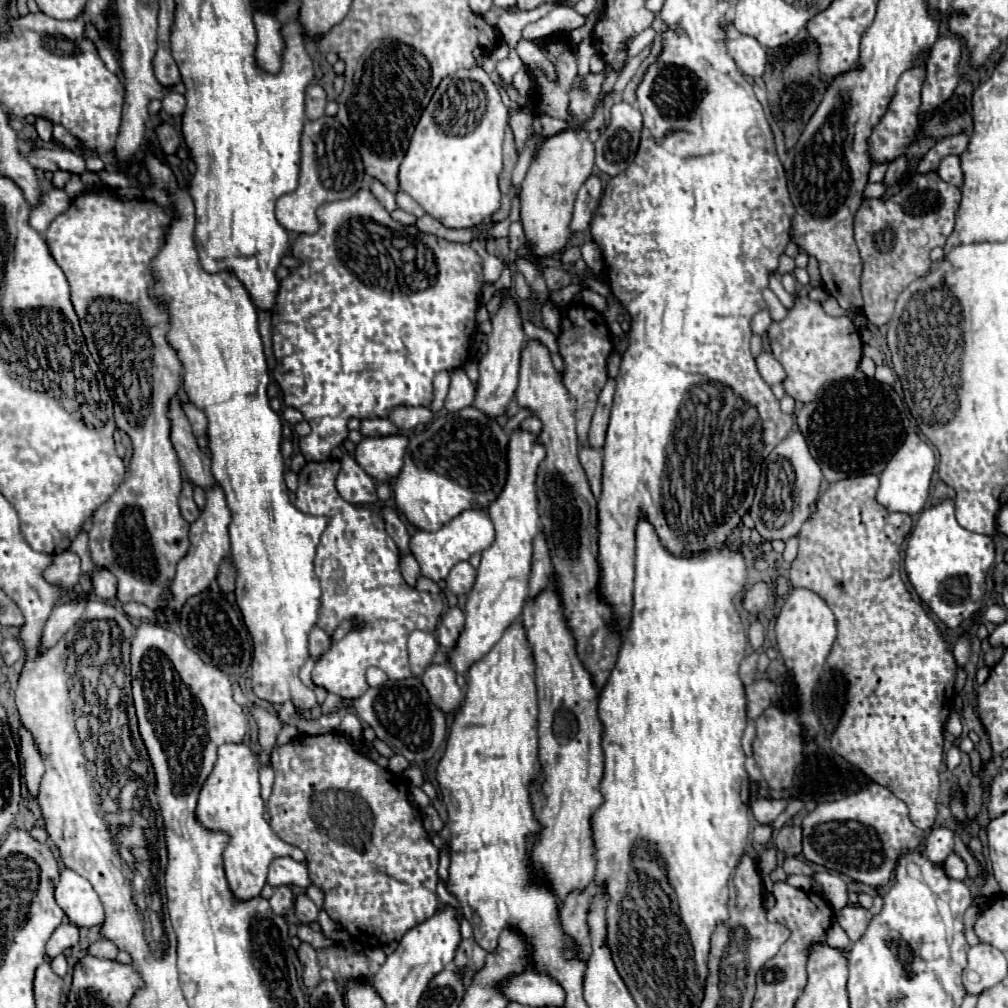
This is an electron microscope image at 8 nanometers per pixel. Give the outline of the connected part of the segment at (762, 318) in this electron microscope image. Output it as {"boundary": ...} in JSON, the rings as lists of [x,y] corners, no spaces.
{"boundary":[[[766,309],[760,311],[760,313],[756,313],[756,315],[752,317],[752,333],[764,335],[764,333],[768,331],[770,323],[772,323],[772,319],[770,319],[770,313],[768,313]]]}

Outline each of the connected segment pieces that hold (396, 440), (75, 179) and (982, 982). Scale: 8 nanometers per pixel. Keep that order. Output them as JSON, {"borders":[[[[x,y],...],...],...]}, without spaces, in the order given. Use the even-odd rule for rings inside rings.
{"borders":[[[[404,435],[390,437],[364,437],[354,451],[356,463],[374,479],[390,481],[402,469],[402,457],[408,439]]],[[[72,174],[64,187],[64,190],[71,199],[82,194],[85,191],[85,186],[81,181],[80,175]]],[[[978,943],[968,951],[968,967],[964,969],[962,983],[966,993],[980,995],[984,989],[994,987],[1006,975],[1004,955],[986,943]]]]}

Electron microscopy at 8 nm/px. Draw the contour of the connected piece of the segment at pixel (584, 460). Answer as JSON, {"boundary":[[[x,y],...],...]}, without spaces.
{"boundary":[[[584,447],[580,451],[580,463],[586,471],[590,489],[594,493],[594,497],[600,495],[600,483],[602,483],[602,451],[600,449],[592,449],[592,447]]]}

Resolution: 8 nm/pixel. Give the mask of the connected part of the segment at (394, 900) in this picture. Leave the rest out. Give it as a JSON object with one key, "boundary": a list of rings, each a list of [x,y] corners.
{"boundary":[[[328,733],[328,735],[298,735],[294,741],[300,741],[300,745],[296,745],[296,743],[288,743],[288,745],[282,745],[282,749],[278,747],[278,751],[274,749],[272,751],[272,769],[274,769],[274,773],[276,773],[276,779],[274,779],[274,787],[272,787],[272,795],[270,795],[270,801],[268,801],[268,807],[270,807],[270,817],[272,817],[272,829],[276,831],[276,835],[280,835],[280,839],[284,839],[286,843],[290,843],[290,845],[294,845],[294,847],[298,847],[298,849],[302,849],[304,853],[306,853],[306,867],[308,867],[308,877],[312,879],[312,883],[316,885],[316,887],[320,887],[322,889],[322,893],[324,893],[324,903],[322,903],[322,909],[332,917],[332,921],[336,921],[336,923],[340,923],[352,937],[354,937],[354,941],[358,941],[358,943],[362,943],[364,947],[376,947],[376,939],[384,945],[384,943],[390,943],[390,941],[398,941],[398,939],[402,939],[402,935],[408,931],[408,929],[412,929],[414,925],[418,925],[418,923],[424,923],[426,919],[430,919],[434,913],[436,913],[436,909],[438,909],[438,901],[436,901],[436,893],[434,893],[434,889],[436,889],[436,885],[438,885],[438,875],[436,875],[436,871],[438,871],[439,866],[439,850],[434,847],[430,837],[428,837],[428,833],[426,833],[426,829],[424,829],[424,825],[422,825],[422,815],[420,815],[420,811],[408,801],[408,787],[404,785],[404,781],[402,779],[398,779],[398,775],[394,775],[392,771],[386,771],[386,769],[382,769],[376,761],[372,761],[372,759],[368,759],[366,755],[362,755],[362,753],[358,753],[356,749],[354,749],[354,745],[352,743],[348,743],[340,733]]]}

